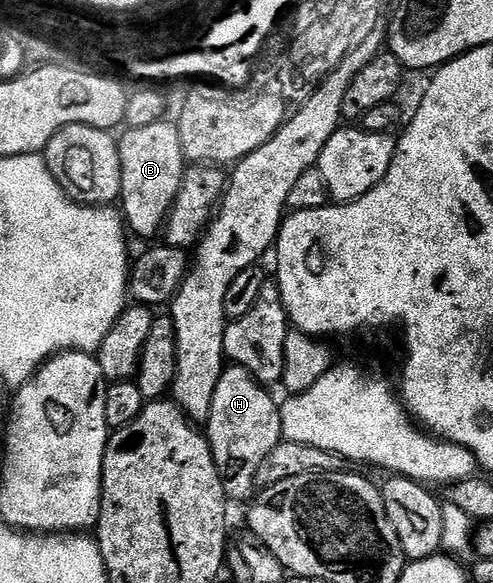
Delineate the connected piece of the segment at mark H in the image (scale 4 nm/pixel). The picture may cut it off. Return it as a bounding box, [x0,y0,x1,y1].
[206,363,283,502]

